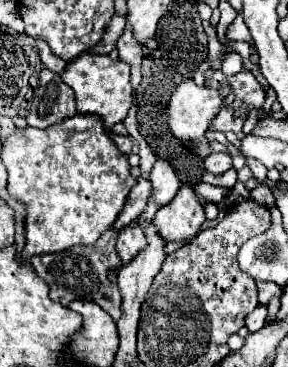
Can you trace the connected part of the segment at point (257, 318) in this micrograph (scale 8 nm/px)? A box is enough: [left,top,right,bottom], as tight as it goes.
[246,304,268,332]

